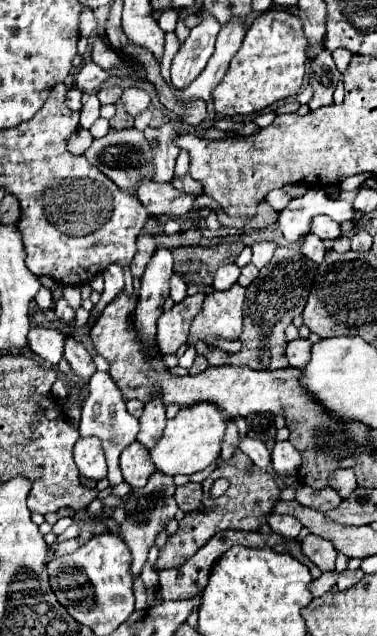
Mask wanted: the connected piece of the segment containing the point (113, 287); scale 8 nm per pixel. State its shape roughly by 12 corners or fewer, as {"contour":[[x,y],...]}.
{"contour":[[108,265],[102,273],[106,287],[94,317],[122,291],[124,273],[118,265]]}

